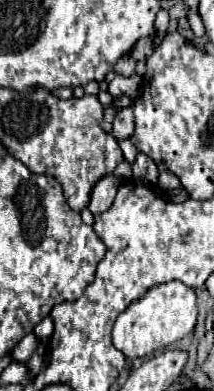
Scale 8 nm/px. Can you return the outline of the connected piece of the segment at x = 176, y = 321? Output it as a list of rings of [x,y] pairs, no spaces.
[[[173,280],[165,284],[157,284],[145,292],[143,298],[133,300],[125,312],[119,314],[113,326],[113,346],[121,350],[127,358],[143,358],[153,354],[155,350],[163,350],[177,340],[185,338],[193,332],[197,320],[197,302],[195,290]]]

